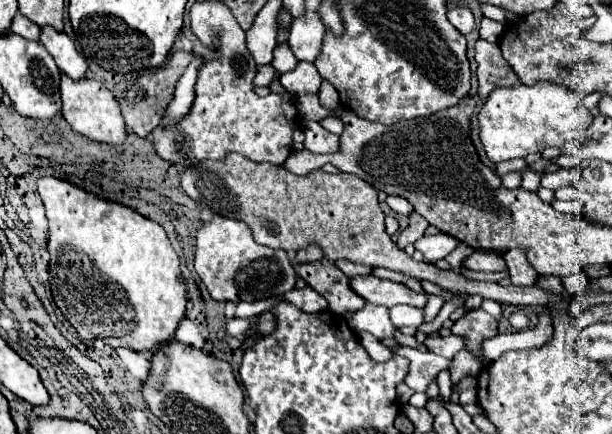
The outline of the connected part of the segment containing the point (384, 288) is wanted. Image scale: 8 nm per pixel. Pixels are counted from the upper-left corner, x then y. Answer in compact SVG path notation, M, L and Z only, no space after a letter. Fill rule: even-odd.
M374 275L350 277L350 287L356 295L360 295L364 301L374 303L374 305L384 305L384 307L394 307L398 303L406 303L406 305L414 305L414 307L426 305L426 295L414 293L412 289L408 289L402 283L378 279Z

